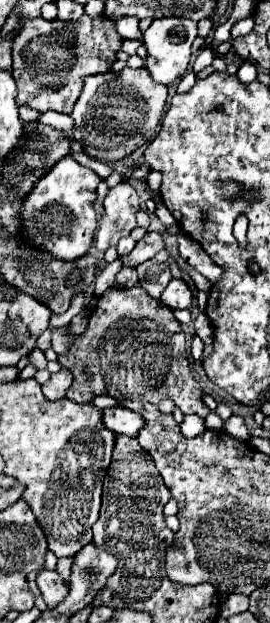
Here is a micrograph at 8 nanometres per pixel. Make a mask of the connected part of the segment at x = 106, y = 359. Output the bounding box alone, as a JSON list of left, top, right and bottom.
[58,285,210,419]

